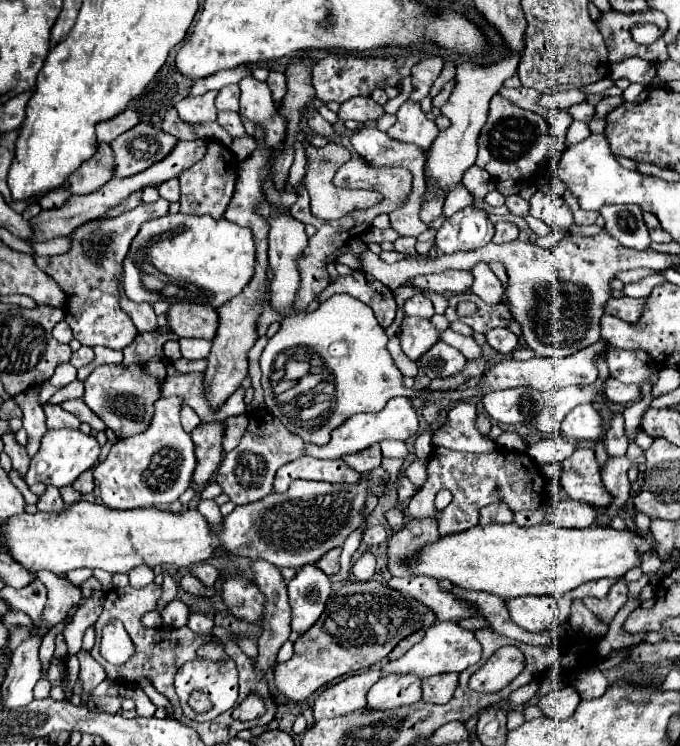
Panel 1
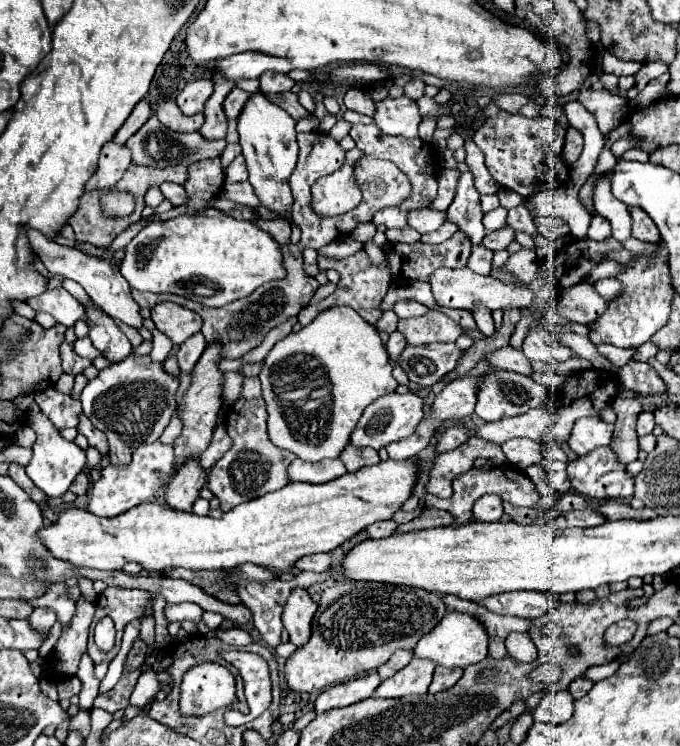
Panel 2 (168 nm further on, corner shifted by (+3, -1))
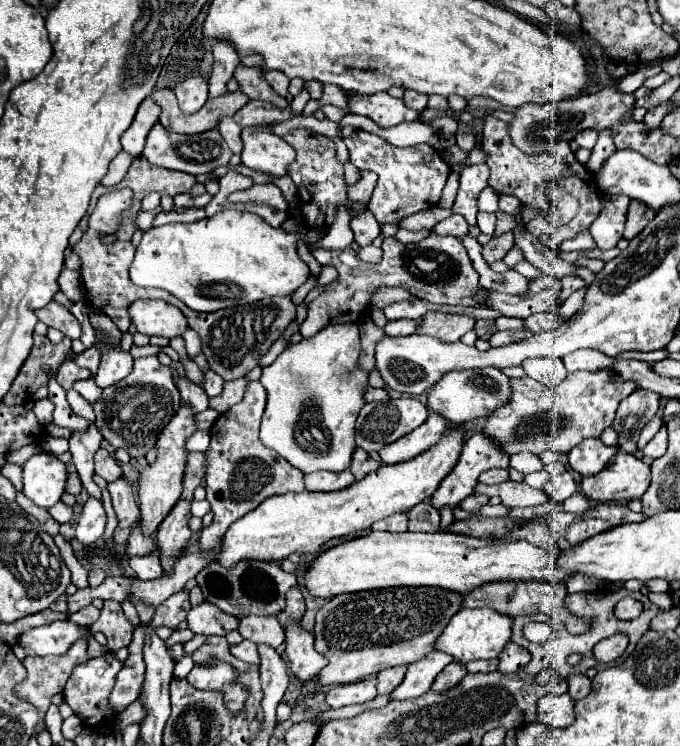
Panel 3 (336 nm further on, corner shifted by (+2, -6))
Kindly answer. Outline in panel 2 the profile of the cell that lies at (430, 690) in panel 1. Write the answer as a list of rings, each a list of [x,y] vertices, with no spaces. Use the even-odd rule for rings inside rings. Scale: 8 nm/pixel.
[[[436,668],[428,692],[436,694],[436,692],[442,692],[442,690],[448,690],[456,684],[456,680],[460,676],[462,676],[462,668]]]

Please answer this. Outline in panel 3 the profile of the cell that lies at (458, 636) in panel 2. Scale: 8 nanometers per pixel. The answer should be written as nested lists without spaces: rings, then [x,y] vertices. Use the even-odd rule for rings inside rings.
[[[487,607],[461,609],[459,613],[451,617],[445,631],[435,641],[435,649],[451,655],[453,661],[463,663],[463,665],[469,661],[477,661],[477,659],[493,659],[503,651],[505,643],[511,639],[511,625],[513,625],[511,617],[495,613],[493,609],[487,609]]]

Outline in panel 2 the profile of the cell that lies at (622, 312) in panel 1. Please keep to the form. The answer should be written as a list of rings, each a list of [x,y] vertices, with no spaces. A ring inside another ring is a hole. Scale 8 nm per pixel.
[[[588,282],[576,284],[574,288],[562,292],[558,298],[558,314],[580,324],[594,322],[604,310],[606,300]]]

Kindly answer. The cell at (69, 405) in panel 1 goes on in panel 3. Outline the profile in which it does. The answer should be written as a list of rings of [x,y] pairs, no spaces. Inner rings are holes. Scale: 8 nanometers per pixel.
[[[101,447],[95,453],[95,473],[99,473],[105,481],[115,481],[117,477],[123,475],[119,461],[105,447]]]

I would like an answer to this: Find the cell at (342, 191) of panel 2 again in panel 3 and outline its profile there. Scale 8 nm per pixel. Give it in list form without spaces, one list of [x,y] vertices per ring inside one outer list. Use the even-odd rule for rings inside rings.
[[[361,169],[359,171],[359,181],[353,183],[353,185],[347,185],[347,197],[349,197],[349,201],[363,201],[363,203],[367,203],[371,199],[375,183],[377,183],[375,173]]]

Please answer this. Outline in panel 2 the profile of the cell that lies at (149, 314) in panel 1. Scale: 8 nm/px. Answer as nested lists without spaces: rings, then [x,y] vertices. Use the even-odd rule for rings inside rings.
[[[32,230],[28,234],[28,238],[30,238],[30,244],[32,244],[34,252],[38,254],[38,258],[42,260],[42,264],[46,266],[46,270],[50,274],[64,276],[64,278],[70,278],[70,280],[78,282],[86,290],[86,294],[92,298],[92,302],[96,306],[100,306],[114,320],[122,320],[124,324],[128,324],[132,328],[142,326],[142,316],[138,314],[138,304],[134,302],[134,298],[130,294],[130,286],[128,286],[126,278],[122,278],[120,272],[114,268],[114,262],[123,259],[125,248],[118,250],[112,260],[100,260],[100,258],[94,258],[94,256],[86,256],[84,252],[80,252],[76,248],[68,248],[68,246],[60,246],[56,242],[50,242],[36,230]]]

